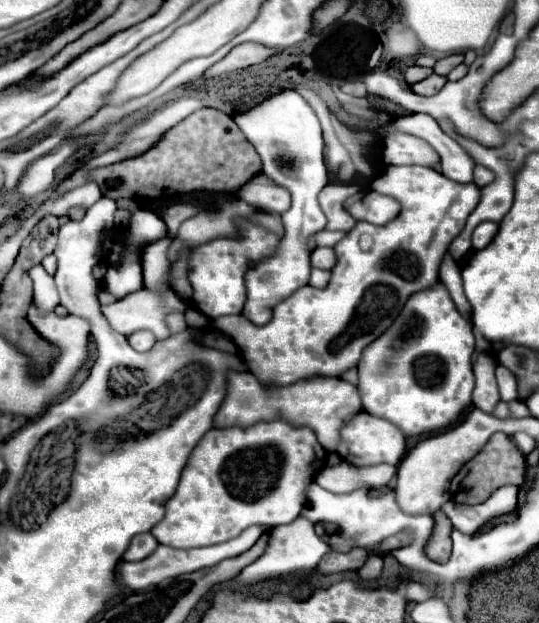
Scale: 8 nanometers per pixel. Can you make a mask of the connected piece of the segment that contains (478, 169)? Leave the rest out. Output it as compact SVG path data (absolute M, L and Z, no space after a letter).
M475 165L475 173L473 175L475 175L475 183L479 187L485 187L487 183L493 181L493 173L487 167L483 167L483 165Z

